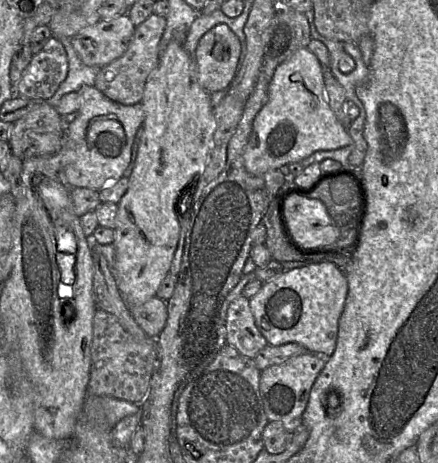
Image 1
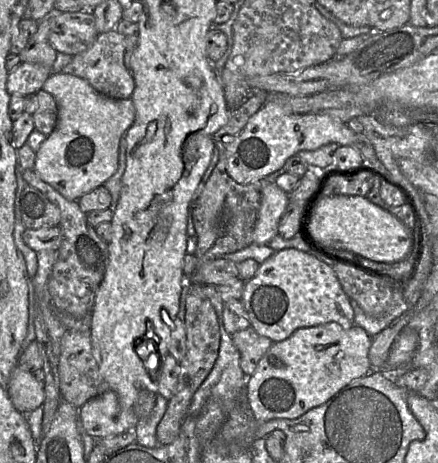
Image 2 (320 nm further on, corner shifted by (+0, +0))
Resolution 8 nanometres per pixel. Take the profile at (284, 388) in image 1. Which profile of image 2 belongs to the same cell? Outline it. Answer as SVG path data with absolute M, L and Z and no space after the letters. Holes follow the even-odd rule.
M329 322L317 326L299 328L295 330L286 340L274 342L258 363L254 373L247 378L247 403L255 419L258 422L266 422L272 419L296 419L307 413L309 410L326 403L352 381L371 372L371 364L368 358L371 341L372 337L360 326L353 326L349 329L344 329L338 323Z

